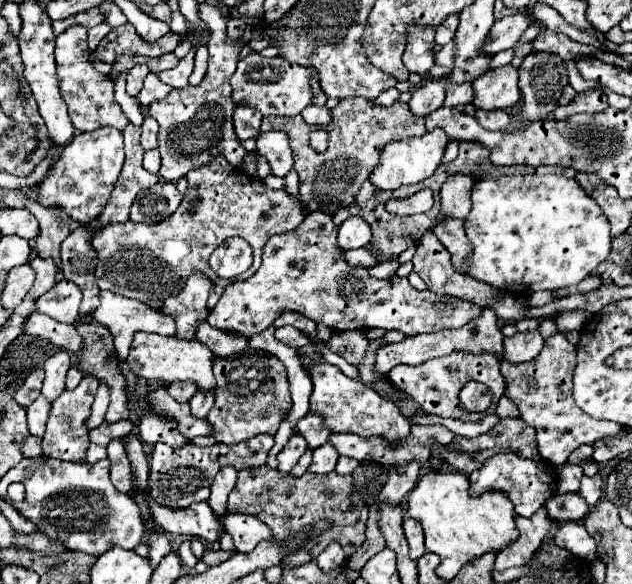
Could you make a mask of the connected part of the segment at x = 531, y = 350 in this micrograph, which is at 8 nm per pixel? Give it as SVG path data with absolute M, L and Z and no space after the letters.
M539 329L527 333L515 333L513 337L505 337L505 359L511 363L523 363L535 359L545 345Z

